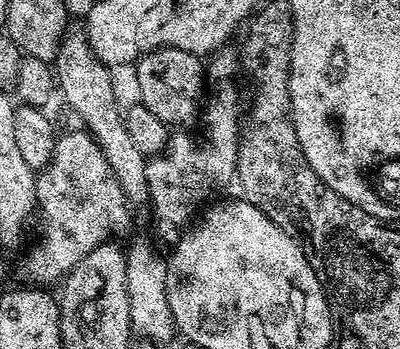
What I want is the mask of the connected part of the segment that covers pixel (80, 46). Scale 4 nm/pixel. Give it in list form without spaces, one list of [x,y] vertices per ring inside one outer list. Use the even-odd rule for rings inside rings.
[[[66,36],[61,43],[61,50],[55,62],[55,81],[59,93],[69,100],[69,105],[82,117],[84,128],[92,133],[100,144],[109,166],[130,198],[137,201],[146,200],[150,192],[149,174],[147,172],[147,157],[135,145],[125,126],[122,114],[117,114],[113,103],[113,77],[109,74],[110,66],[93,56],[88,40],[84,36]]]

